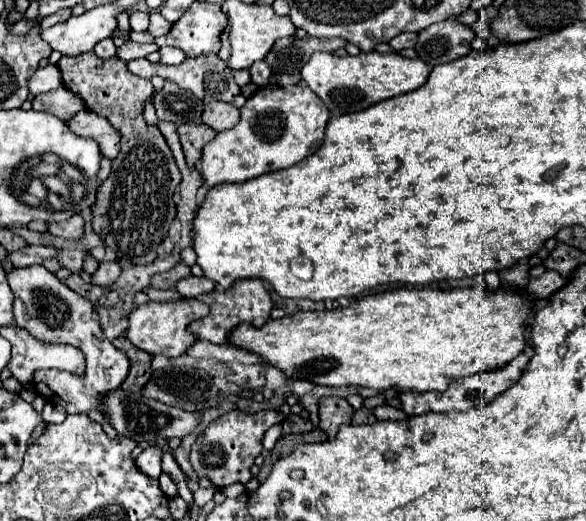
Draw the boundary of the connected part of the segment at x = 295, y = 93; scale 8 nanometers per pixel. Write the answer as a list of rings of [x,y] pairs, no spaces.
[[[266,85],[260,87],[240,109],[236,127],[218,133],[202,151],[202,177],[208,187],[218,183],[240,183],[264,173],[296,165],[312,155],[322,139],[330,119],[326,105],[308,87],[300,85]]]

